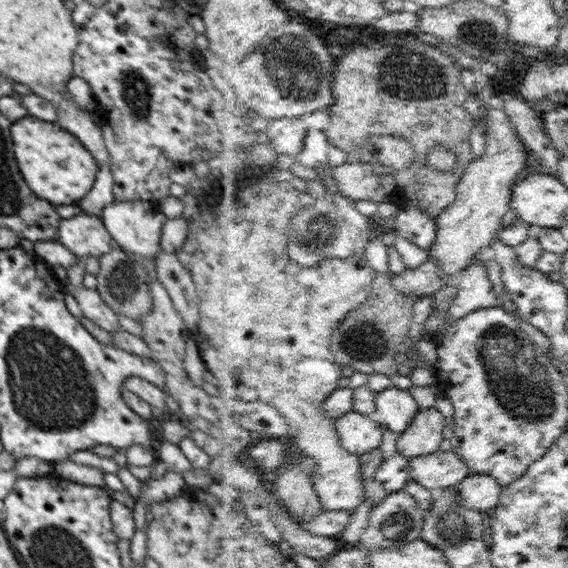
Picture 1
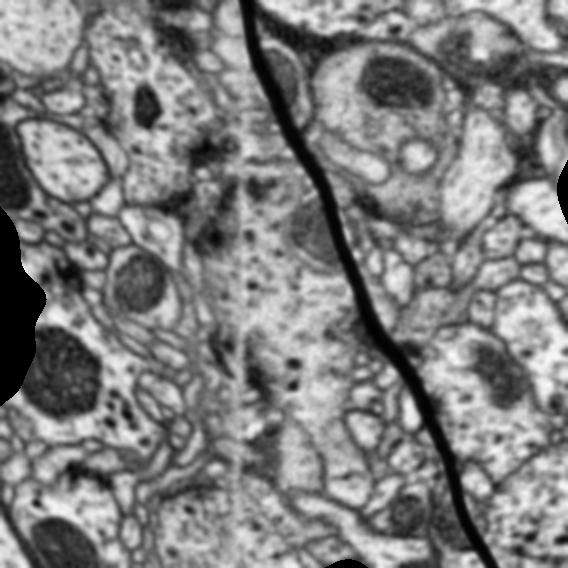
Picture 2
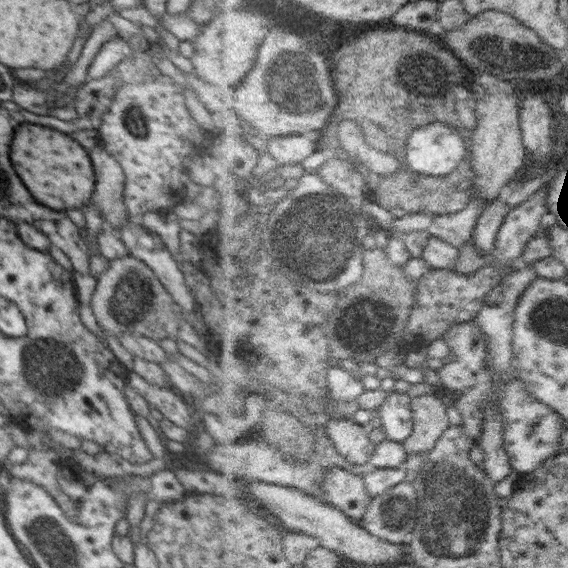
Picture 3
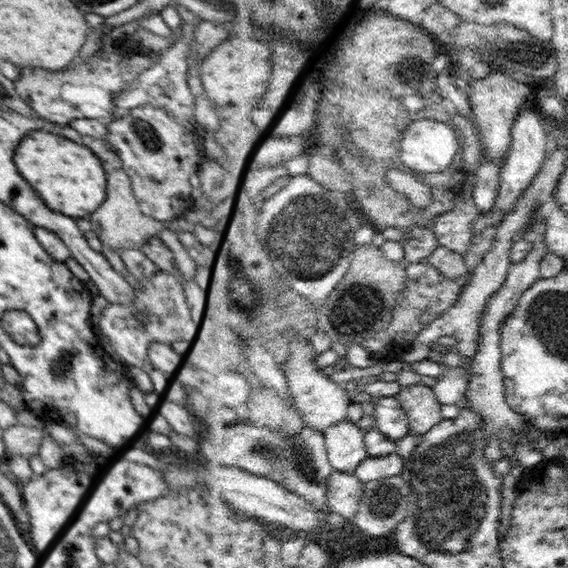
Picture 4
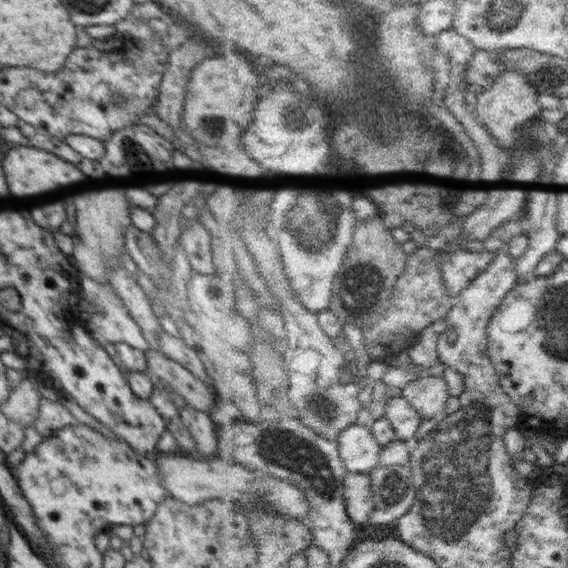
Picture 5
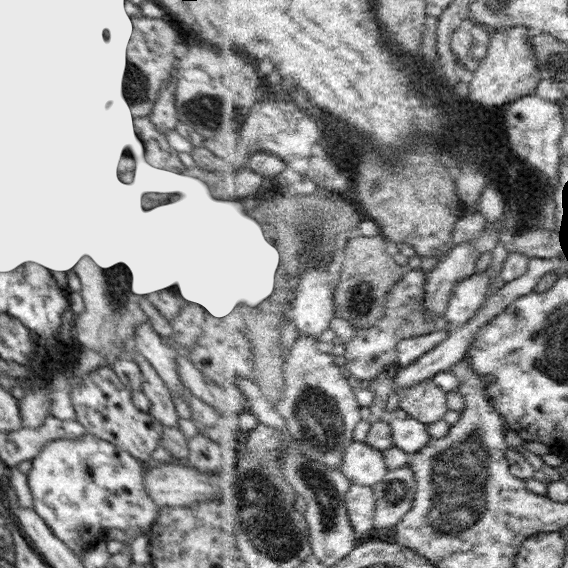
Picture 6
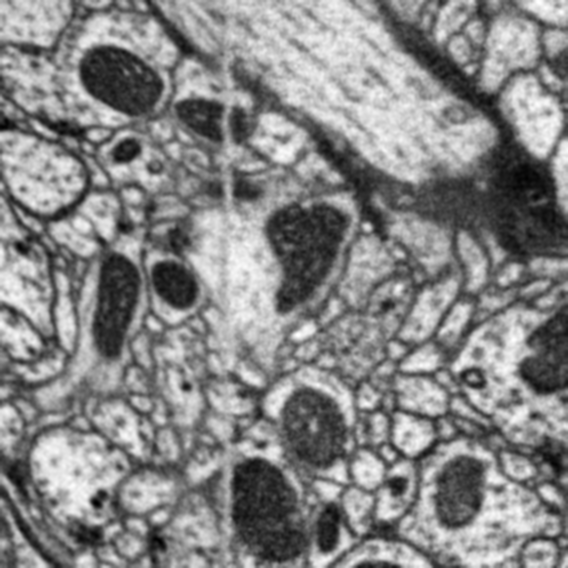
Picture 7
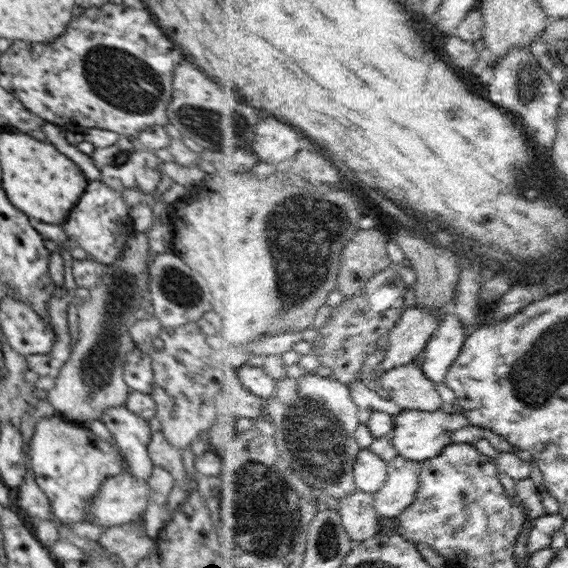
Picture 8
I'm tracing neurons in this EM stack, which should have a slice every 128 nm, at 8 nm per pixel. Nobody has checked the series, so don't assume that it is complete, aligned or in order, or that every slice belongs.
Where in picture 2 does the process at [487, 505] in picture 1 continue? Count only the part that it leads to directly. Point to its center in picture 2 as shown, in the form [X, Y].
[474, 479]

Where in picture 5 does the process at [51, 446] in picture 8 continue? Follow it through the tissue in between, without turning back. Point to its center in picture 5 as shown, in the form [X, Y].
[78, 484]

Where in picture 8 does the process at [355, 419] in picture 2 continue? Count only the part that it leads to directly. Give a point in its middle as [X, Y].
[372, 471]

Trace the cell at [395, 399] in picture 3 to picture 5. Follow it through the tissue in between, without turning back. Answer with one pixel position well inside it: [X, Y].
[408, 420]

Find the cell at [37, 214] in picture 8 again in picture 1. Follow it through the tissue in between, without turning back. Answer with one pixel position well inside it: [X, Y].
[58, 169]

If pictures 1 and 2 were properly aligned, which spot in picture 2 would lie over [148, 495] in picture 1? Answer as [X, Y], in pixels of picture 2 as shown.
[156, 492]

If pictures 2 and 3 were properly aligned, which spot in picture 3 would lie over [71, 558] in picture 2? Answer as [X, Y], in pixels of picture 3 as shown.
[65, 561]

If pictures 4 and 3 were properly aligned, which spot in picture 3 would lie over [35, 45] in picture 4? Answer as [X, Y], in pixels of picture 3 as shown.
[27, 40]

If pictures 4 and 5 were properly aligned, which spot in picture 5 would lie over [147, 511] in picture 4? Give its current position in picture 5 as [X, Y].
[159, 512]

